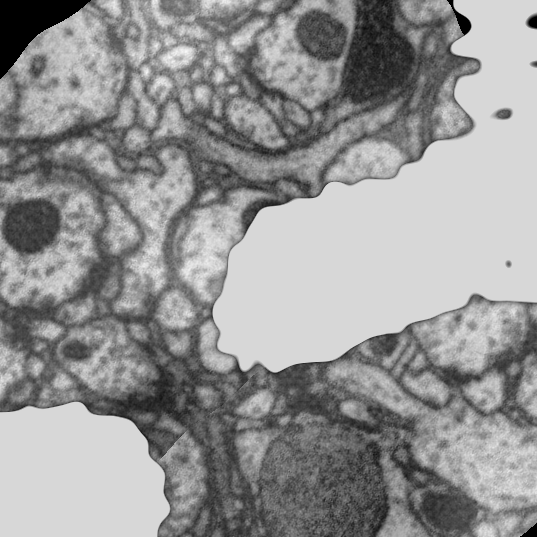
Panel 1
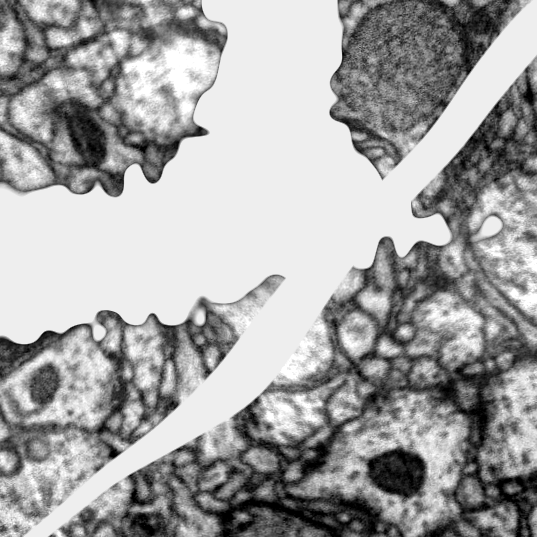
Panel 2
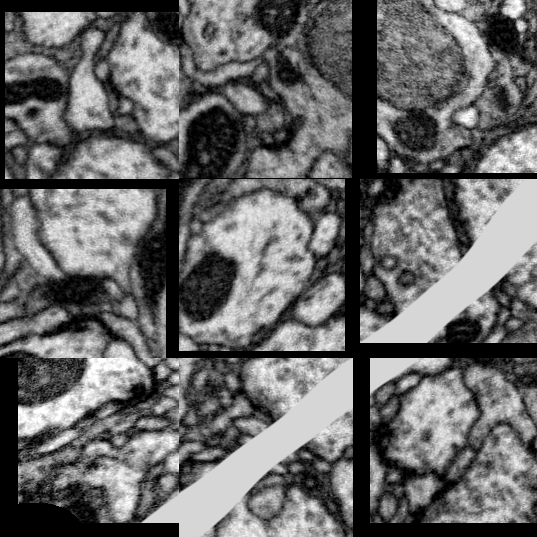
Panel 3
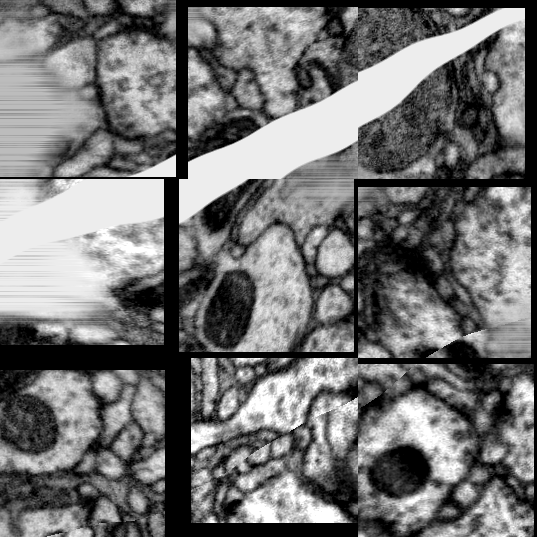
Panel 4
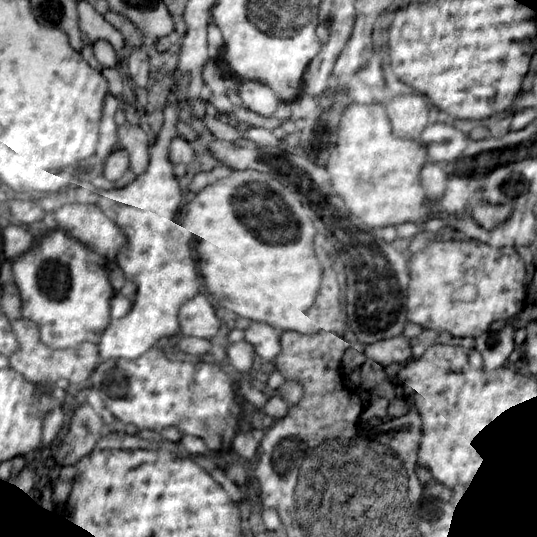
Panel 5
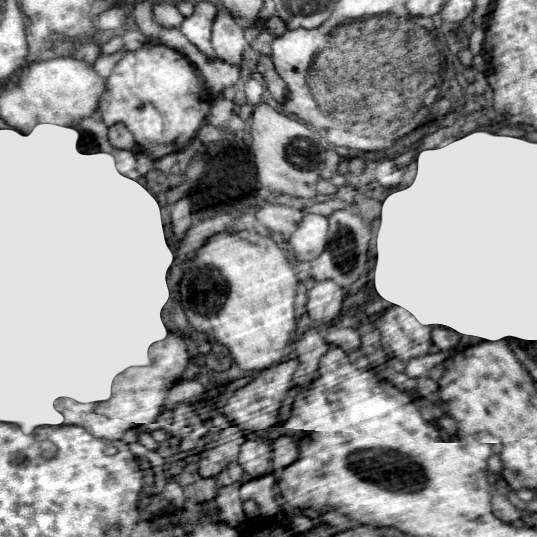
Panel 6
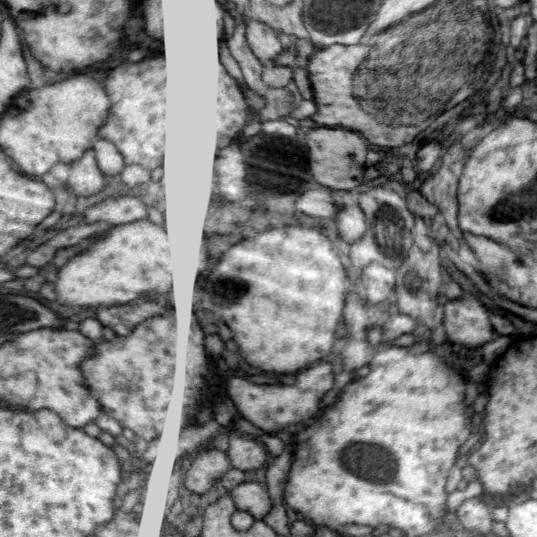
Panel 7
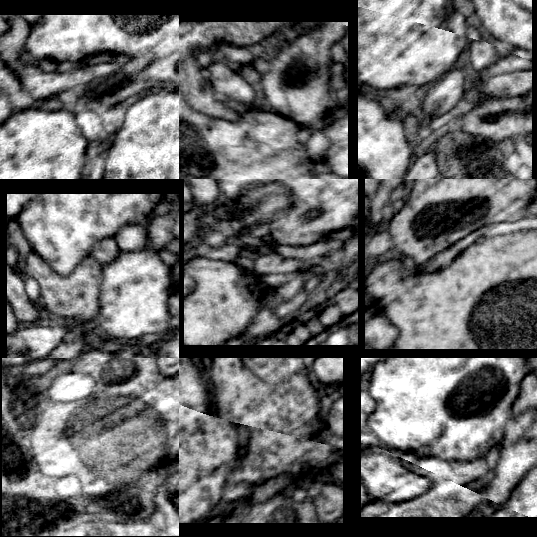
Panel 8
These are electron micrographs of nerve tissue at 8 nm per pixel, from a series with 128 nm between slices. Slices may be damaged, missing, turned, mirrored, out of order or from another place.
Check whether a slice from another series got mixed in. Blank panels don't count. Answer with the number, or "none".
none

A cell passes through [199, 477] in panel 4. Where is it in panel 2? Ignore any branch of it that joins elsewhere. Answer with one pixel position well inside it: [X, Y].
[215, 475]

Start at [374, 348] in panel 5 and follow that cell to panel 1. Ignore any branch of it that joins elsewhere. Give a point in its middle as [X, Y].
[425, 385]

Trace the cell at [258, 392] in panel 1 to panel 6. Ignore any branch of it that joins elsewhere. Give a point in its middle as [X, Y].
[388, 175]

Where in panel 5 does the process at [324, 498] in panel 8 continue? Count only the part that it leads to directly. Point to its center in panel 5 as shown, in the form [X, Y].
[276, 408]

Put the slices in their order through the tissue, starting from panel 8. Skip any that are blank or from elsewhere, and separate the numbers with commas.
8, 3, 5, 4, 1, 2, 6, 7

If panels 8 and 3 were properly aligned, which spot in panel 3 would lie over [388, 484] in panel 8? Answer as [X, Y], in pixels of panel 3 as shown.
[329, 173]

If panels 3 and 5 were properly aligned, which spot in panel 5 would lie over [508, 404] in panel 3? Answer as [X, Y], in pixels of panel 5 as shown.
[36, 369]

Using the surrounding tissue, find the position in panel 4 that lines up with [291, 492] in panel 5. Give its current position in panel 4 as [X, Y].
[418, 161]

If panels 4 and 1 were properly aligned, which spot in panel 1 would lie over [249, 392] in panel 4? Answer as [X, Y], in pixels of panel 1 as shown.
[194, 177]

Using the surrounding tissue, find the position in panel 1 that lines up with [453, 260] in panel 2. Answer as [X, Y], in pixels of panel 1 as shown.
[154, 417]

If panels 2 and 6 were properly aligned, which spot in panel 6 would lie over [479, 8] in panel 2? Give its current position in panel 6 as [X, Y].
[461, 18]

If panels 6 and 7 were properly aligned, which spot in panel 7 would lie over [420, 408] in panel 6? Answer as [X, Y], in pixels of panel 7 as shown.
[465, 398]

